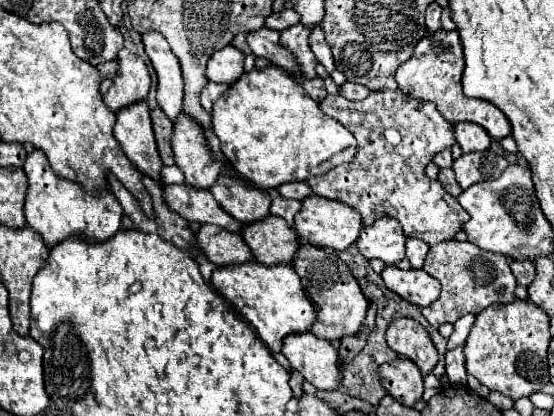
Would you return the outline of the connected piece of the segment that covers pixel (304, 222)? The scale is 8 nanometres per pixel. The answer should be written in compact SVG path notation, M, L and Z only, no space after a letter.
M310 195L302 201L302 209L296 213L294 229L300 235L300 243L310 243L316 247L330 247L334 251L344 251L352 243L356 243L360 229L362 229L362 219L356 209L348 207L342 201L332 201L332 199L320 197L320 195Z

